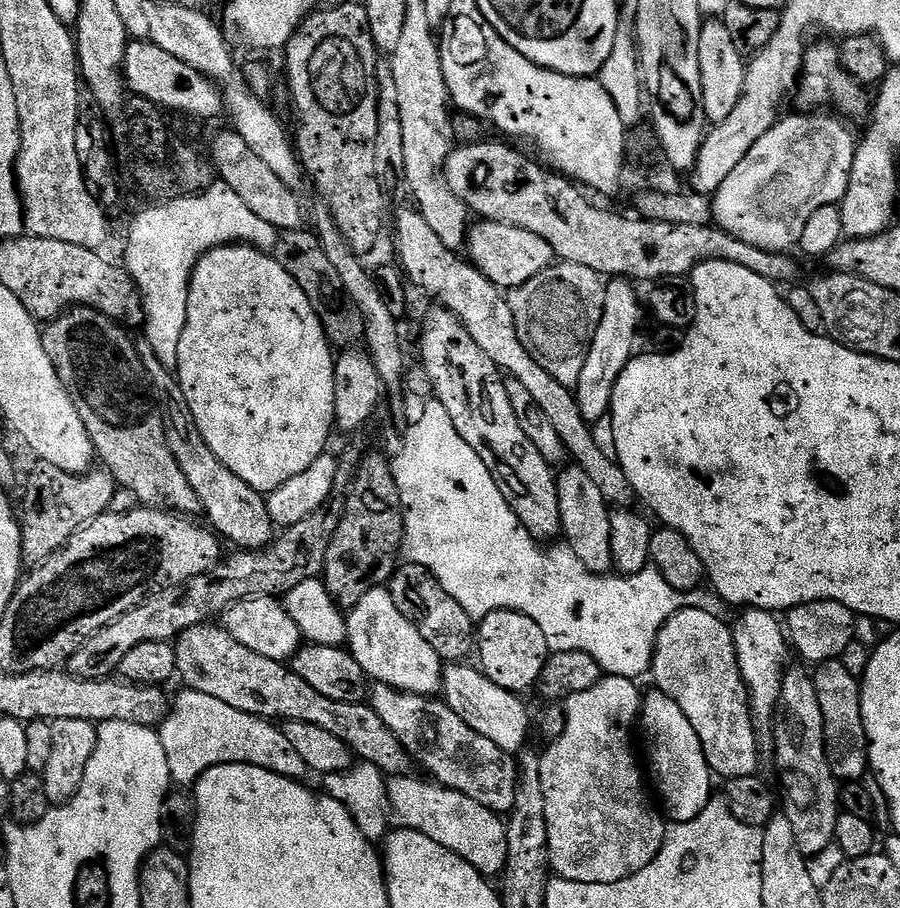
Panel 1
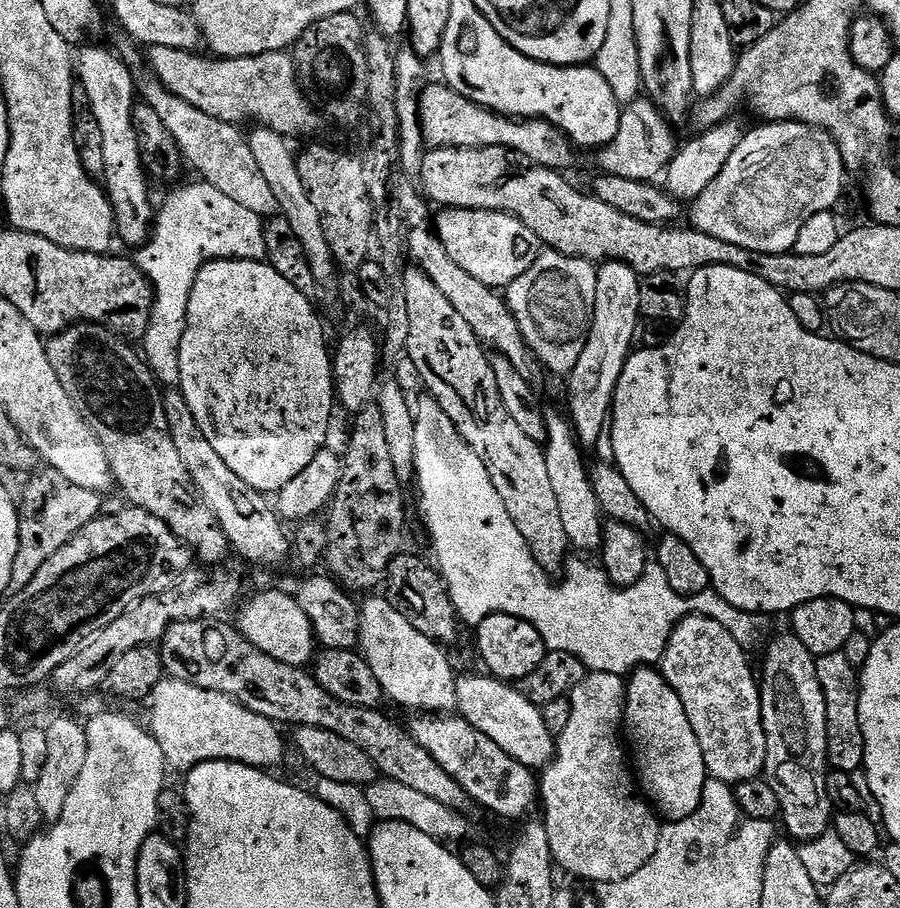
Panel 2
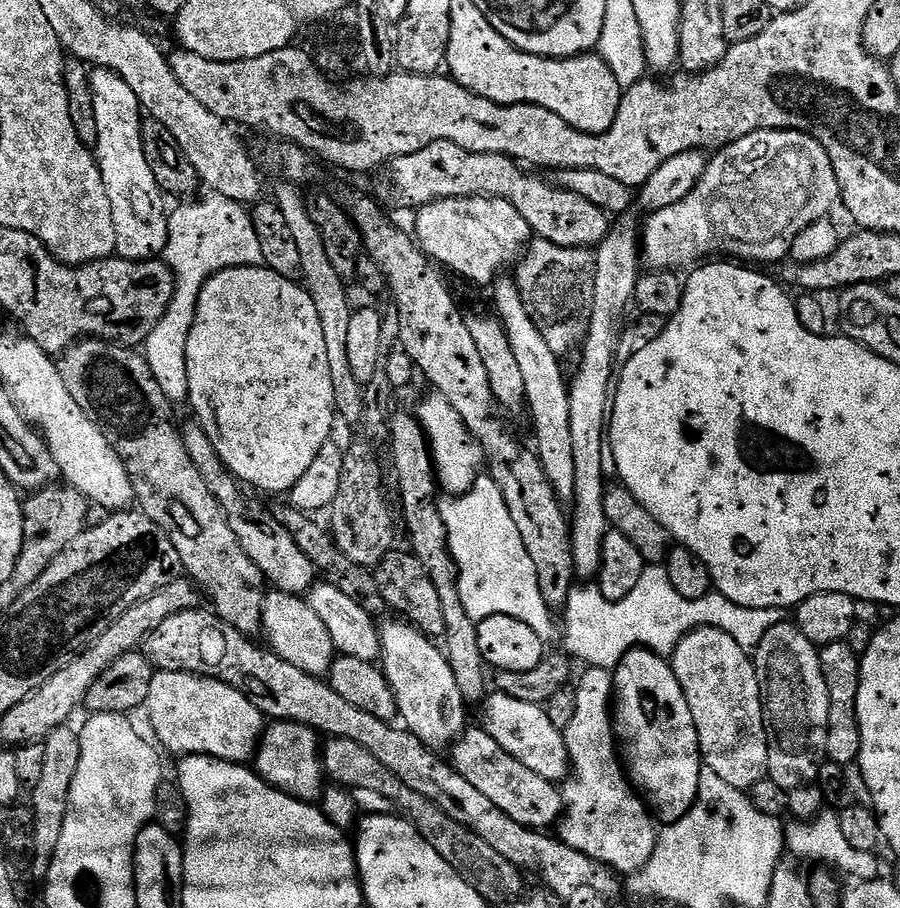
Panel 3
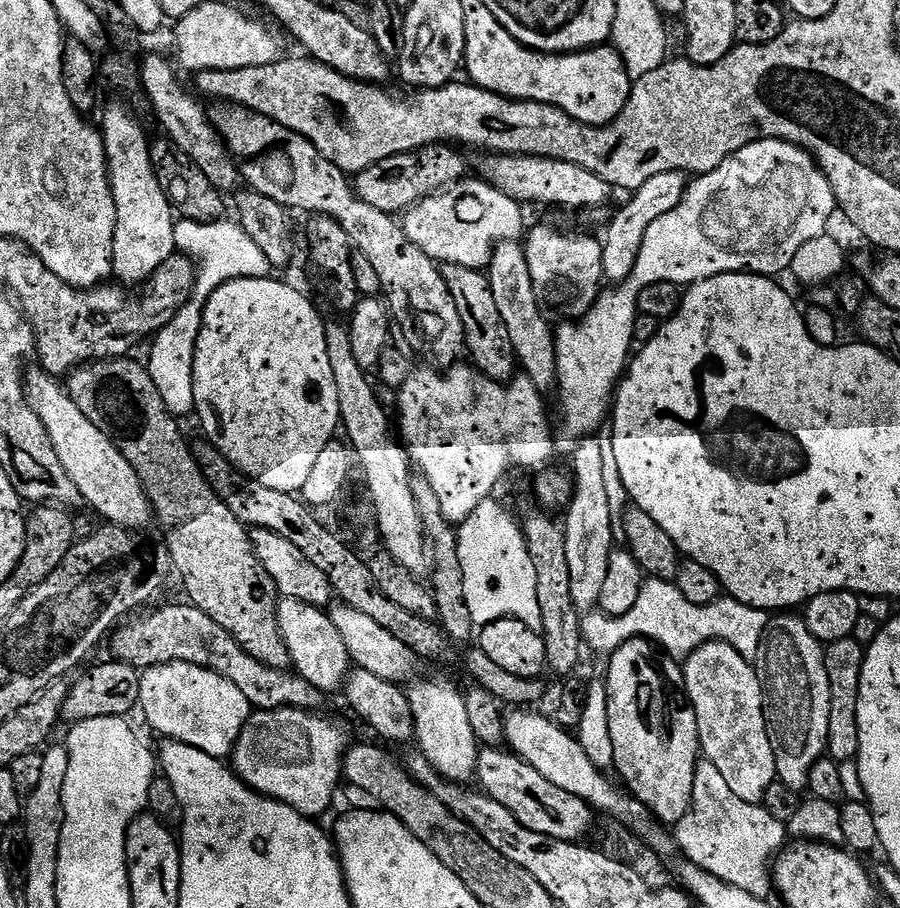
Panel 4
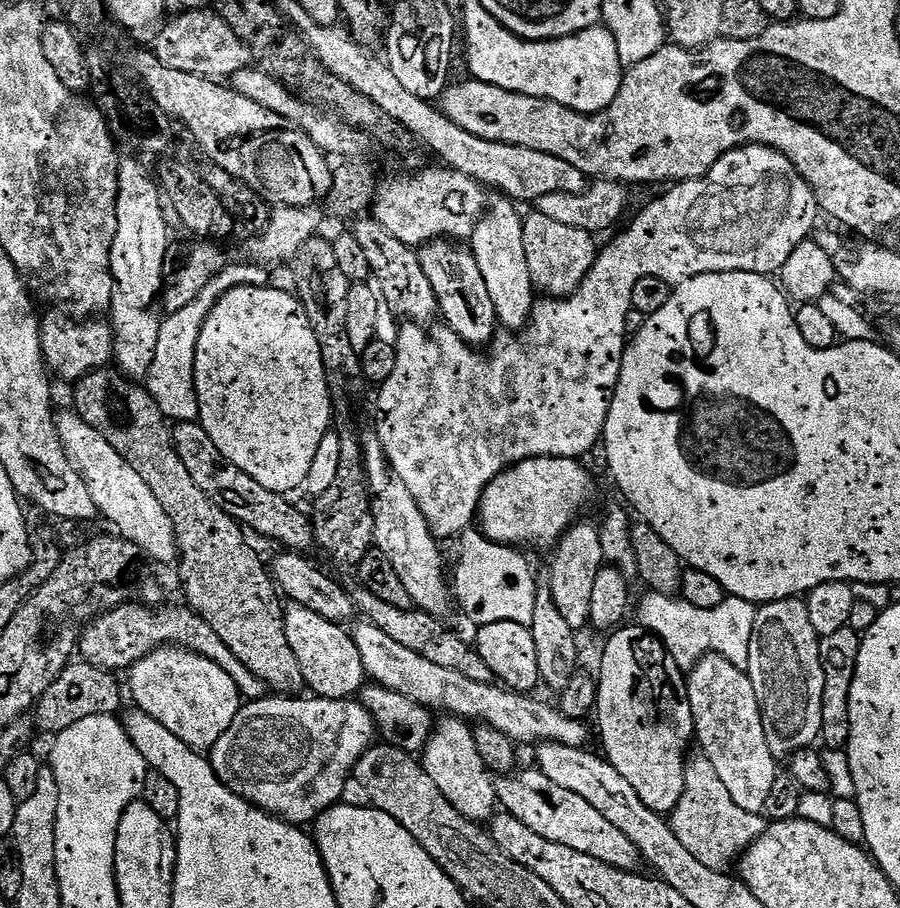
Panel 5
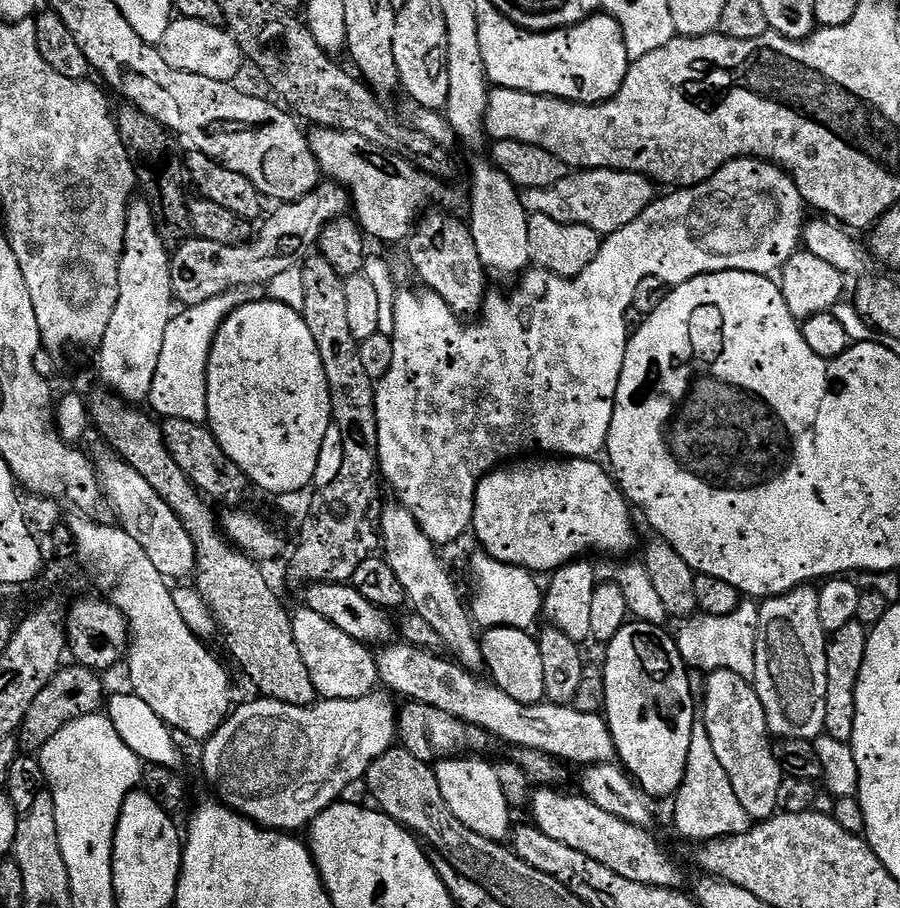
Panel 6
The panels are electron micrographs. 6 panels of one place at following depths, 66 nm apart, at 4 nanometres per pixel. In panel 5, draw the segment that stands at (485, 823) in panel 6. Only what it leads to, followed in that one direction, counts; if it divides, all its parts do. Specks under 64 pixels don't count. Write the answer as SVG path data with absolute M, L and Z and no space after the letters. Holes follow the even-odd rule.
M448 714L443 719L445 720L441 724L439 721L433 727L432 737L428 739L428 745L422 753L422 763L426 774L430 774L430 778L434 778L438 790L442 790L442 794L446 794L446 798L452 803L454 810L458 810L458 814L462 814L467 820L491 821L498 808L496 780L493 773L489 772L488 767L482 762L482 754L478 754L478 746L474 742L474 731L459 716Z

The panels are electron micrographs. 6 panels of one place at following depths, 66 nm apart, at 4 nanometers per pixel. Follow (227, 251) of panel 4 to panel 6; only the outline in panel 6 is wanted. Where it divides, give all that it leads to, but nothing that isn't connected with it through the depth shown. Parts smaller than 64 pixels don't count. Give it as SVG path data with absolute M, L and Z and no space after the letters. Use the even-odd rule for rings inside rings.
M231 288L229 292L218 298L210 298L206 302L198 302L198 306L177 311L172 321L166 326L166 338L162 341L162 354L158 354L158 370L154 373L154 386L150 390L147 403L152 404L151 411L164 420L180 418L189 422L204 424L208 418L206 410L206 374L208 359L214 338L222 326L222 322L234 309L248 304L254 299L253 293L246 288Z

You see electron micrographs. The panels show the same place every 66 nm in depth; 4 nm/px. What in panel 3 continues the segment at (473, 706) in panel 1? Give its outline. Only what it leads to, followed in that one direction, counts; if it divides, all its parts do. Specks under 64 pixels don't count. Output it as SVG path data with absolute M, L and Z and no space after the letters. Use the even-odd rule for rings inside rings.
M493 691L485 699L482 711L484 731L490 734L490 738L494 738L494 742L498 742L498 746L502 746L502 750L506 750L506 754L518 758L518 762L522 762L526 770L534 770L538 778L546 778L553 782L563 781L569 775L570 765L564 733L553 726L541 705L518 702L516 698Z

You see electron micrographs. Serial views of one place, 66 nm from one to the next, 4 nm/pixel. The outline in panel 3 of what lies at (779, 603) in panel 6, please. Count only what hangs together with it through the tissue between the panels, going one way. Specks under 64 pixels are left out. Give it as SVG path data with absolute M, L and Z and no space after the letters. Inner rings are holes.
M777 622L766 632L766 638L754 649L757 678L760 679L761 702L764 705L764 726L768 735L769 764L767 779L778 786L788 799L788 812L797 821L809 821L822 811L819 787L813 786L820 779L820 769L826 760L828 719L832 703L830 690L826 690L826 678L822 674L820 648L811 644L795 623Z

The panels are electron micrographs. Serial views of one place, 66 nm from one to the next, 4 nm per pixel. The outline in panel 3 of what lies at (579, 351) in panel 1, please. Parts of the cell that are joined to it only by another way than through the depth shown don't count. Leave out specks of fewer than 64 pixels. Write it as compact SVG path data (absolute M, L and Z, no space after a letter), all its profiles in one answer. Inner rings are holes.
M539 238L529 243L528 251L515 269L514 279L520 286L528 311L542 332L542 338L546 338L546 346L550 346L550 350L554 350L558 357L567 357L567 352L575 353L588 337L588 327L592 321L589 309L594 298L595 269L596 258L589 249L563 248Z

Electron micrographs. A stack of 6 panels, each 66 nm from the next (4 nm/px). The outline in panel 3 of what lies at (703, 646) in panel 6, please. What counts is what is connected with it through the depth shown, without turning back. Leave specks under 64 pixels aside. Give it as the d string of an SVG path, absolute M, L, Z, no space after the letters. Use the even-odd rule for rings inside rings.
M664 566L645 567L638 586L634 586L634 590L630 590L630 594L624 600L615 602L607 600L596 586L573 587L562 615L564 615L564 644L568 647L567 655L573 661L581 660L581 665L609 670L615 669L621 658L632 648L649 648L651 652L657 652L659 656L671 657L680 639L695 628L714 627L725 631L726 634L730 634L731 638L734 638L744 652L751 653L760 645L762 638L766 638L766 632L778 622L777 609L743 608L730 602L730 598L726 598L721 592L715 590L697 600L682 598L682 594L678 594L678 590L670 586L668 569Z

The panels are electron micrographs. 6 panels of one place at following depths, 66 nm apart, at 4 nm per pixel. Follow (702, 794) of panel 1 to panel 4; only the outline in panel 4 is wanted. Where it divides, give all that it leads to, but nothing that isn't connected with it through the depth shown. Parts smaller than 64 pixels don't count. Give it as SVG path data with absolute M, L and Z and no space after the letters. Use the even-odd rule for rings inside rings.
M639 638L626 642L619 650L611 653L608 664L608 676L606 683L608 685L608 717L610 718L610 742L614 742L614 772L621 776L623 787L632 793L642 806L648 808L649 813L655 819L659 820L665 826L675 826L679 824L681 818L688 812L688 807L692 805L692 795L694 794L694 774L696 765L701 759L700 739L698 738L698 722L688 703L688 695L684 692L684 674L681 665L675 659L669 658L653 641L641 640Z

